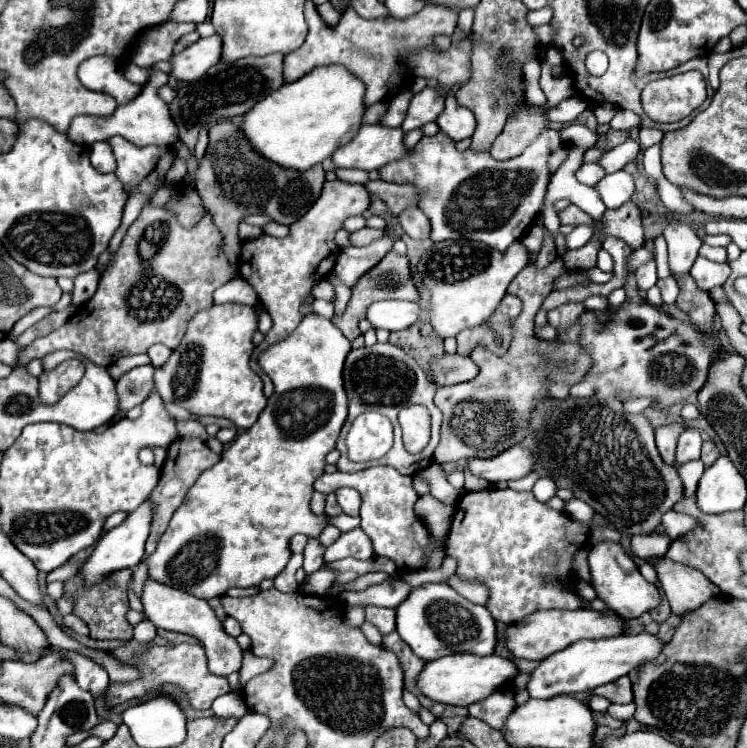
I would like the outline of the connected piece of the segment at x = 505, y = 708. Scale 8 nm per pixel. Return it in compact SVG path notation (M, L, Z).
M497 691L497 693L489 695L487 699L469 705L469 715L483 719L493 729L505 731L505 719L511 715L511 711L515 707L517 707L517 703L515 703L515 697L511 691Z

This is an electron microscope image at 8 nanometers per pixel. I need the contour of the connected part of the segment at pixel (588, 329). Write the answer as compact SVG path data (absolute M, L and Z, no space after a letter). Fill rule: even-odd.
M627 299L619 307L609 305L605 311L581 313L569 329L557 331L557 339L559 339L559 343L579 343L583 347L583 351L591 357L591 367L587 369L587 375L583 375L581 381L571 385L569 395L599 397L599 399L617 397L621 401L627 397L635 397L635 399L649 397L649 399L653 399L653 405L659 409L671 409L675 405L681 405L683 401L687 401L693 393L699 393L701 385L705 385L705 381L707 381L709 367L729 353L725 347L717 345L709 335L705 335L697 327L693 327L693 323L683 323L675 317L669 317L669 315L661 313L659 309L647 305L647 301L631 301L631 299ZM675 325L681 325L677 329L679 333L673 333Z

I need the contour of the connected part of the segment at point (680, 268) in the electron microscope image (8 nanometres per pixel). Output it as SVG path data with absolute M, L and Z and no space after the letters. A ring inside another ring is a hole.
M667 219L667 225L663 229L663 237L669 245L669 267L673 275L689 273L699 247L703 241L695 233L695 229L679 219Z

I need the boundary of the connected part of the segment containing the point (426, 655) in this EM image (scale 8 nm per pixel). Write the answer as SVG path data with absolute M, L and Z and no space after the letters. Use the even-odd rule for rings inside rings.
M425 583L397 607L397 633L423 661L435 661L453 653L491 655L497 645L495 619L487 607L461 597L447 583Z

